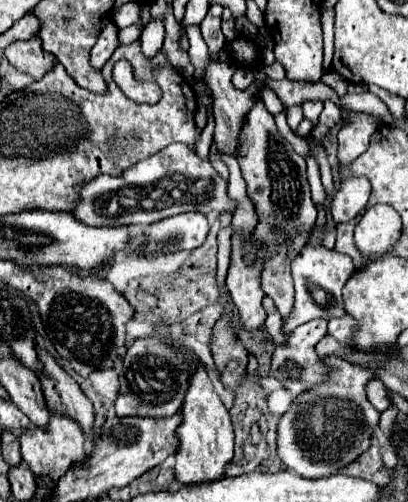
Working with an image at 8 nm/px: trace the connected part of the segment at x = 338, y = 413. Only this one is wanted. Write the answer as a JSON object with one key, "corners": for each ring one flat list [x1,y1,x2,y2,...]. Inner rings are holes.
{"corners":[[325,357,323,363,333,369,331,379,327,383,319,385,319,389,311,389,311,391,303,393,299,399,295,399,291,403,291,409,281,417,279,427,277,427,277,449,279,449,281,461,287,465,287,469,291,469,297,475,303,475,307,479,333,475,339,471,339,467,351,463,363,451,367,451,371,431,379,421,379,411,365,397,365,383,373,375,365,367,361,367,357,363,349,363,339,357]]}

